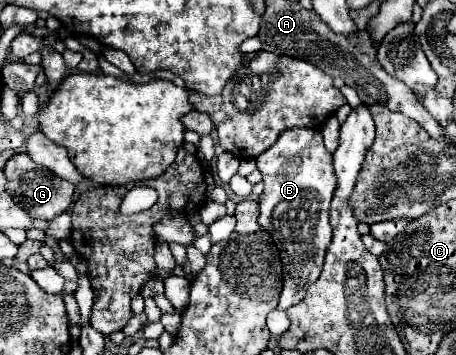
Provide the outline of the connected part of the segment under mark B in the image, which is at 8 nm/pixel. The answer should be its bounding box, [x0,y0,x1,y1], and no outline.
[256,128,336,310]

